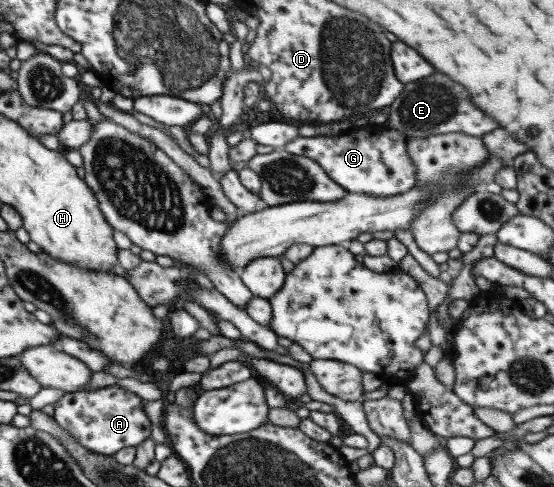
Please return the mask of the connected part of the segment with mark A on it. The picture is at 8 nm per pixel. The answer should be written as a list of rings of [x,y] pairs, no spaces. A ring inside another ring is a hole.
[[[119,385],[90,391],[67,392],[54,403],[54,419],[57,425],[69,431],[69,435],[99,455],[114,455],[124,447],[136,447],[150,439],[151,421],[143,407],[145,400]]]

